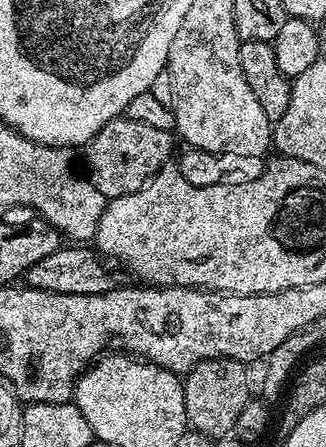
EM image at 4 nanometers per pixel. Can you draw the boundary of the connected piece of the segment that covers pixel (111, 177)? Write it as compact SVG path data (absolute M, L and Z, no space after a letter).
M124 116L113 118L84 147L85 170L89 183L107 200L139 192L151 181L162 166L170 161L174 135L168 130L150 128Z

